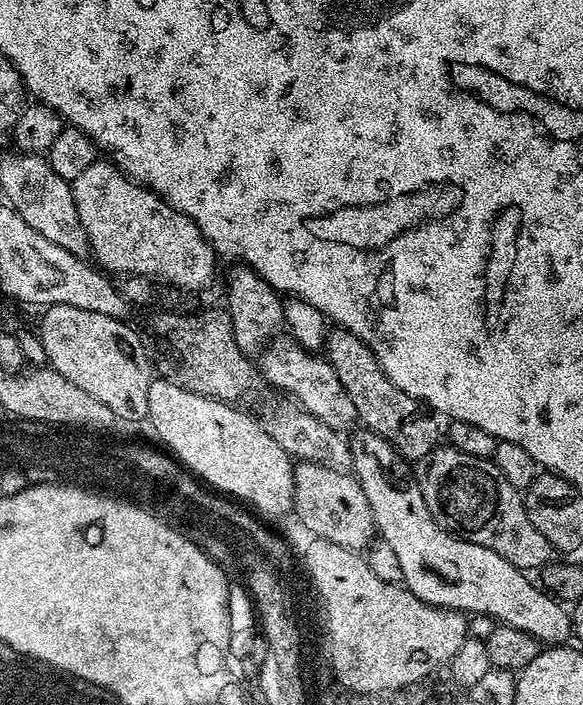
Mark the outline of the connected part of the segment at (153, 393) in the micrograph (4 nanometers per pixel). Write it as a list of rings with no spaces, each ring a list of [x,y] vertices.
[[[156,378],[148,395],[148,420],[160,435],[164,448],[217,493],[227,494],[251,506],[257,513],[265,512],[268,516],[293,511],[293,457],[282,450],[274,438],[270,438],[259,419],[256,421],[254,417],[247,416],[240,406],[200,396],[172,380]]]

